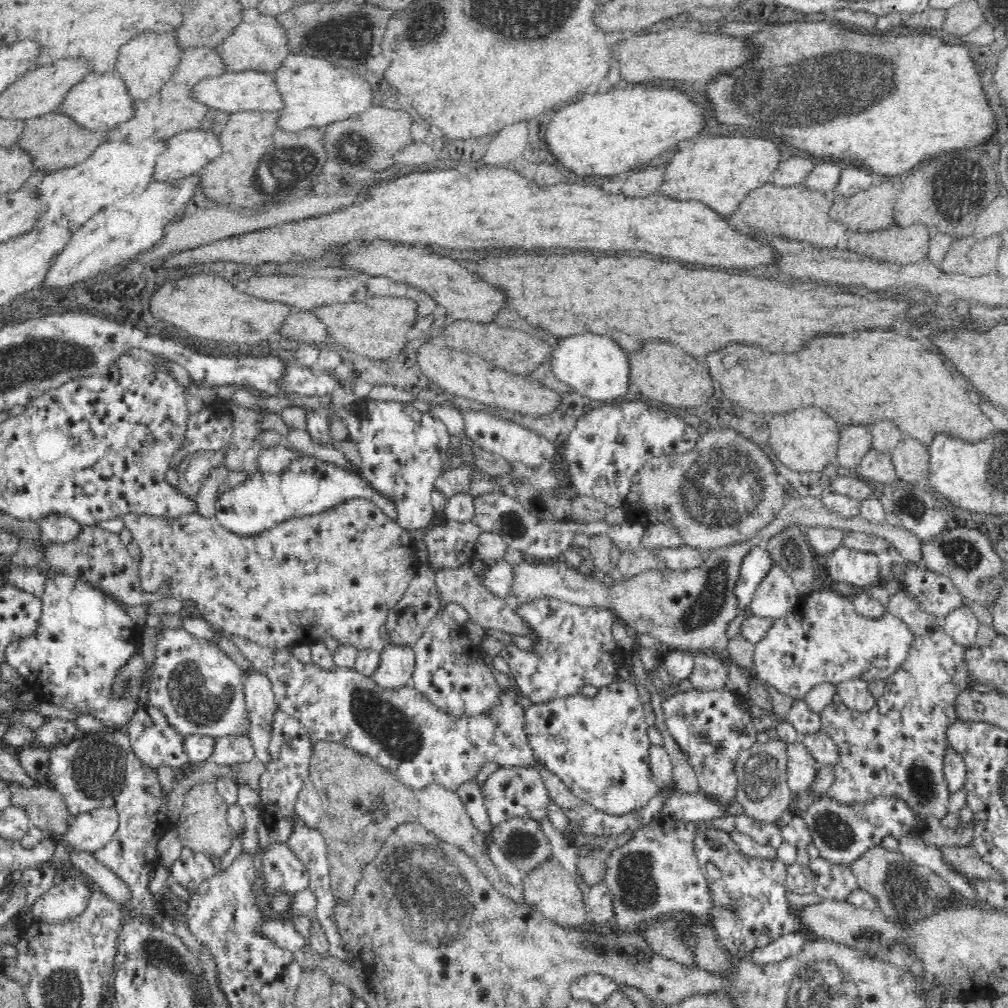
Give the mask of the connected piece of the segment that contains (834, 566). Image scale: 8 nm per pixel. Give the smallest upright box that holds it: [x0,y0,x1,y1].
[826,546,881,592]

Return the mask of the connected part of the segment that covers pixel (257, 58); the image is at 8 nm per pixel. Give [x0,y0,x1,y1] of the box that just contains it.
[220,9,291,71]

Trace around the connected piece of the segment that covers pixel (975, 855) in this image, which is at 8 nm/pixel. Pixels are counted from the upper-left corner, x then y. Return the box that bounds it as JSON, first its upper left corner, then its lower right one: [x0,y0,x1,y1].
[938,846,986,878]

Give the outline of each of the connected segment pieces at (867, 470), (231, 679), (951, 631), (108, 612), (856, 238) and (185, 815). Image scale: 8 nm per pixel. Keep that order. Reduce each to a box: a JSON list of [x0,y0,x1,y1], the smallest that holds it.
[[855,447,898,487],[147,627,248,737],[943,606,979,647],[6,568,142,729],[844,224,930,264],[179,781,232,862]]

